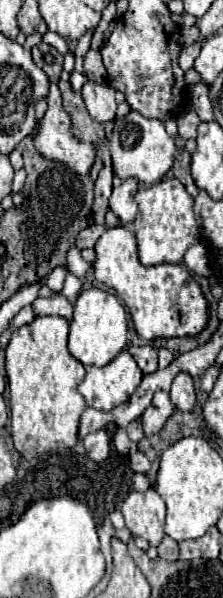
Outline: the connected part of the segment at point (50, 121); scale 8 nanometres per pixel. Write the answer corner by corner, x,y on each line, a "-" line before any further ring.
52,81
52,85
50,85
48,111
46,111
42,123
40,123
40,133
34,139
34,145
36,145
36,149
40,151
42,157
46,157
50,161
56,161
56,163
62,163
64,167
68,167
68,169
72,169
72,171
76,171
80,175
88,175
92,165
94,165
94,161
96,161
96,147
92,143
80,141
72,133
72,119
70,119
70,115
62,107
62,93
60,93
56,81

